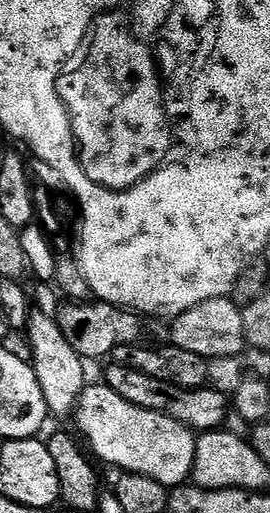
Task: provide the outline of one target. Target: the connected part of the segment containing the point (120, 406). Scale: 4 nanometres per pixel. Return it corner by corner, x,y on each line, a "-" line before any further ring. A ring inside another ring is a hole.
105,383
87,384
78,396
78,403
74,406
72,421
78,424
80,432
86,436
86,441
90,444
89,452
95,458
99,457
106,465
115,465
122,473
139,473
148,475
148,479
156,479
156,483
167,487
177,487
185,485
191,480
194,472
194,460
196,459
196,433
182,425
176,419
168,419
168,415
160,415
151,409
136,407
128,403
116,391
112,391

